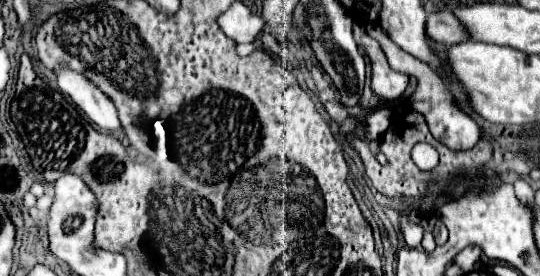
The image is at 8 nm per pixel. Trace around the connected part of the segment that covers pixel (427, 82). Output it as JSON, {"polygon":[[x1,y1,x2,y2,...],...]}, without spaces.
{"polygon":[[368,23,365,29,369,36,380,43,388,63,393,70,411,73,411,75,418,78,418,90,410,98,408,106,410,106,410,110,414,110,414,112,418,112,418,114,424,116,424,120,426,120,432,136,436,140,440,140,444,146,452,148,452,150,470,150,470,148,474,148,474,144,480,140,480,128,476,126,476,122,470,116,466,116,462,110,456,108,454,98,448,92,448,88,444,86,444,82,440,80,440,76,428,64,416,60,414,56,410,56,406,52,400,52,400,48,386,36,379,24]]}

